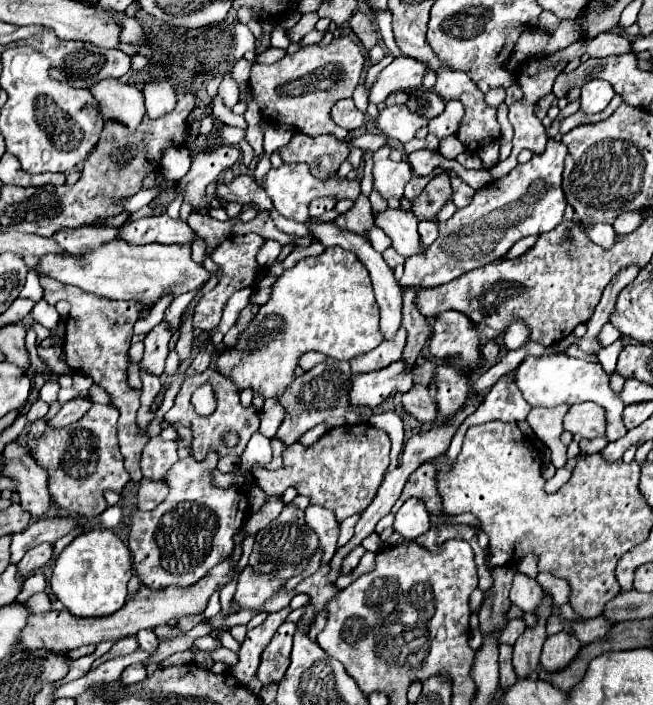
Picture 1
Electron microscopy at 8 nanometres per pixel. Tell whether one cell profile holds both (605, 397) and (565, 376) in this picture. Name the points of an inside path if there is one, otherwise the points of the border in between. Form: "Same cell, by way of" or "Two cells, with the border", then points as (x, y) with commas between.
Same cell, by way of (581, 387)

